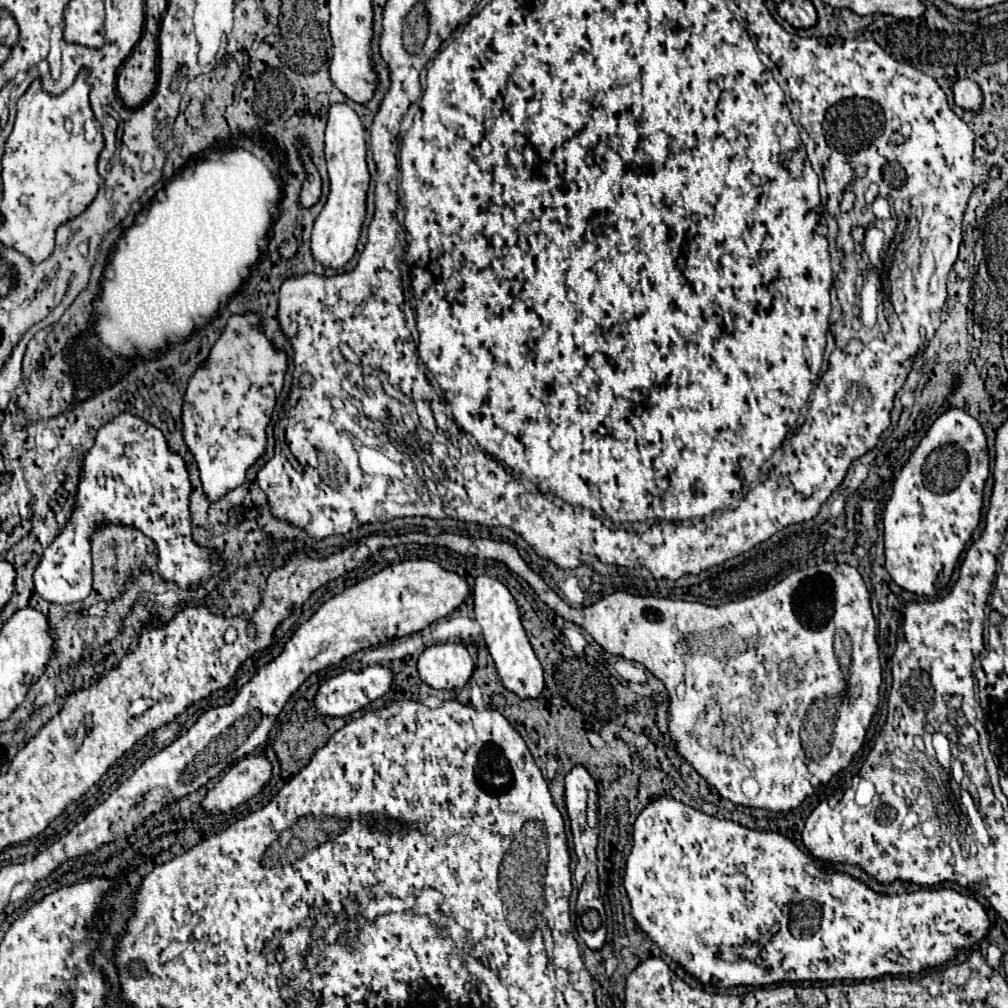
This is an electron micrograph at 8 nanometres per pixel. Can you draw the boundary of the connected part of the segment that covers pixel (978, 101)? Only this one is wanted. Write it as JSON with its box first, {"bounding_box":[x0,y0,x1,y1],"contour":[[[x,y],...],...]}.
{"bounding_box":[954,78,982,112],"contour":[[[962,78],[954,84],[954,102],[956,106],[968,110],[968,112],[980,112],[982,108],[982,90],[976,82],[968,80],[968,78]]]}

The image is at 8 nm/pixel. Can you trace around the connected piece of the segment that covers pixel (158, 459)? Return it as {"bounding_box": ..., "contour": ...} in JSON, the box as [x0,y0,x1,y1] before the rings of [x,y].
{"bounding_box":[34,412,222,602],"contour":[[[130,412],[118,414],[114,420],[104,424],[98,434],[94,446],[86,452],[82,472],[80,472],[80,482],[76,490],[76,506],[66,522],[64,530],[56,536],[56,540],[44,550],[42,560],[38,562],[34,570],[34,586],[36,592],[48,600],[48,602],[80,602],[92,592],[92,534],[98,526],[106,524],[120,524],[120,526],[134,526],[142,530],[146,536],[150,536],[156,546],[158,546],[158,570],[164,580],[170,580],[178,584],[180,588],[204,584],[210,576],[214,576],[222,564],[210,562],[208,554],[212,550],[200,548],[194,544],[190,530],[188,530],[188,498],[190,498],[190,480],[188,480],[188,470],[180,454],[170,450],[164,434],[142,420],[140,416],[134,416]]]}

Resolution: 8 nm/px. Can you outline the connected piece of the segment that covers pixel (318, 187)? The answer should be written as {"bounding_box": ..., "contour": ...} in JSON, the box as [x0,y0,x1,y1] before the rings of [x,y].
{"bounding_box":[300,150,322,208],"contour":[[[302,150],[302,158],[304,158],[304,166],[306,166],[308,176],[304,180],[304,188],[302,188],[302,194],[300,194],[300,204],[304,208],[310,208],[318,202],[318,198],[322,194],[322,180],[320,180],[320,174],[316,172],[314,164],[308,158],[308,150]]]}

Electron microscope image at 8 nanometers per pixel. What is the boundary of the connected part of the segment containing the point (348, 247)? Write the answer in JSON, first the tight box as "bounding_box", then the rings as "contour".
{"bounding_box":[312,104,370,268],"contour":[[[334,104],[328,110],[326,164],[328,164],[328,176],[330,176],[330,194],[328,194],[326,206],[322,208],[320,216],[314,222],[312,254],[324,266],[340,268],[356,252],[356,244],[362,232],[362,222],[366,216],[366,190],[370,182],[370,174],[366,166],[364,128],[356,112],[346,104]]]}

